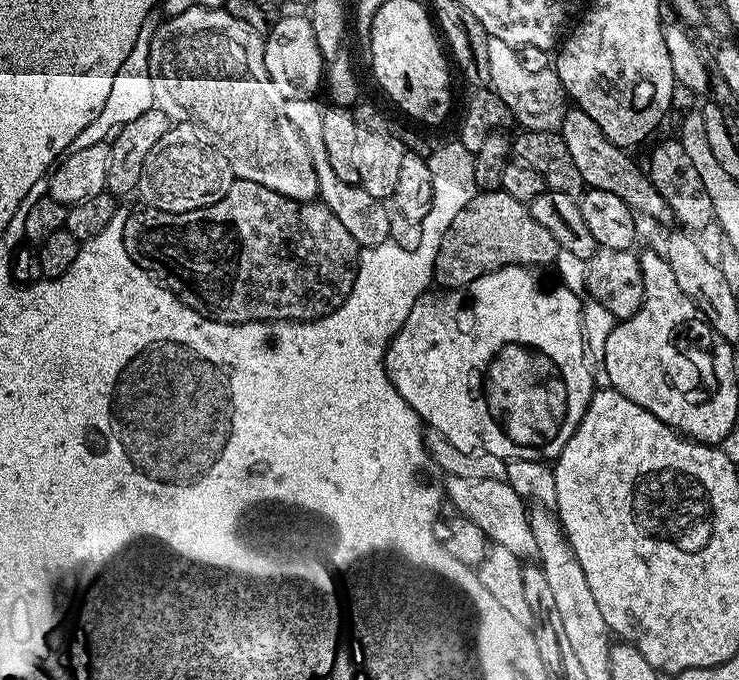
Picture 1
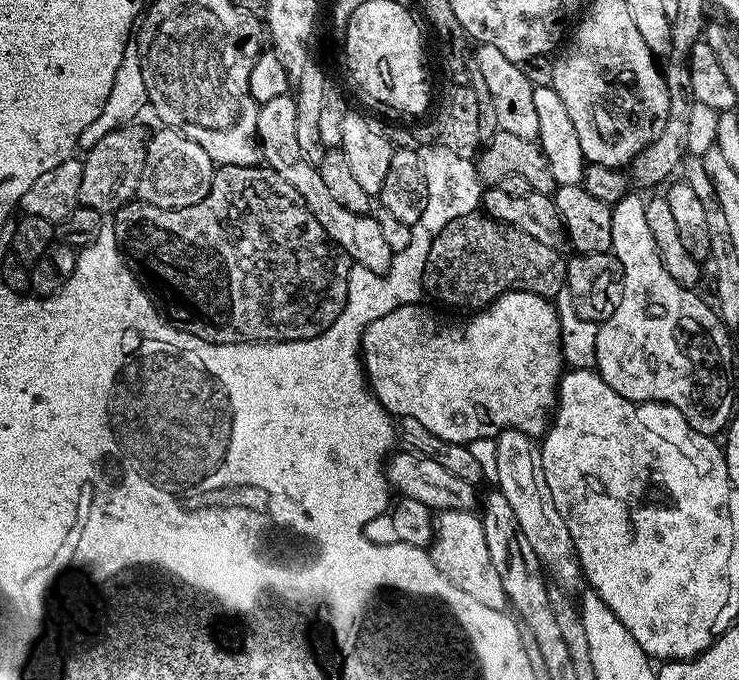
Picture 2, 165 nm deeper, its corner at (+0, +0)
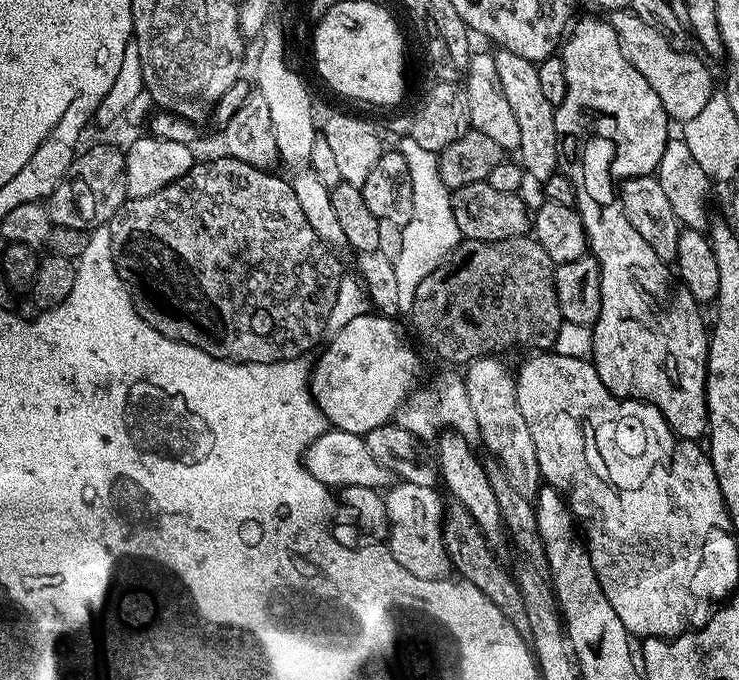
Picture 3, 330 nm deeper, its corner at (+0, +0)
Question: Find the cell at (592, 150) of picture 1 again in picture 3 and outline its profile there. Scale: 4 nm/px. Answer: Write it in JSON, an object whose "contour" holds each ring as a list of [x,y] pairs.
{"contour":[[[503,50],[497,51],[495,57],[502,94],[506,94],[506,102],[510,102],[510,110],[514,110],[514,118],[518,121],[519,163],[531,179],[533,176],[536,182],[543,182],[558,170],[558,134],[554,130],[554,107],[541,91],[537,65],[533,61],[518,58],[518,54]]]}

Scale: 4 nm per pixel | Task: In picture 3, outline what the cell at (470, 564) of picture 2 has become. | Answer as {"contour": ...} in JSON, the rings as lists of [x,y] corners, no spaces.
{"contour":[[[396,482],[383,493],[386,502],[386,514],[388,515],[388,535],[386,547],[391,552],[394,562],[405,568],[410,574],[414,574],[423,580],[438,580],[447,577],[450,572],[448,551],[444,545],[444,509],[446,500],[437,493],[437,489],[426,486],[416,486],[405,482]]]}

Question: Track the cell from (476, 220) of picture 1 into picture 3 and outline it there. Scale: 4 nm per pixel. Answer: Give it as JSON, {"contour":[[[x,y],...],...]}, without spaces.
{"contour":[[[531,235],[498,242],[464,240],[437,268],[426,274],[422,282],[418,282],[410,315],[416,336],[424,343],[423,351],[444,364],[464,366],[478,356],[504,354],[500,352],[507,348],[555,349],[558,330],[564,323],[556,293],[556,265]]]}

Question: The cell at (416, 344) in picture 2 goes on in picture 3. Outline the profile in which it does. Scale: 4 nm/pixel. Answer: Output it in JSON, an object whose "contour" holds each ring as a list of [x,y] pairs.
{"contour":[[[365,314],[350,318],[350,322],[335,329],[332,341],[324,348],[324,353],[317,358],[310,370],[312,399],[324,411],[324,419],[332,428],[365,437],[370,430],[389,423],[395,412],[402,406],[404,399],[421,383],[421,353],[408,345],[406,337],[400,333],[397,321],[390,316]]]}

